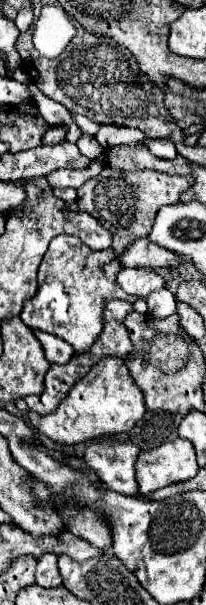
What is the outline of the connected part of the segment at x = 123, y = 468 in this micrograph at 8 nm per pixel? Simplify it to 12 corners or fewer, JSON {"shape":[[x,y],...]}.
{"shape":[[112,438],[92,442],[84,460],[102,484],[134,496],[140,448]]}

